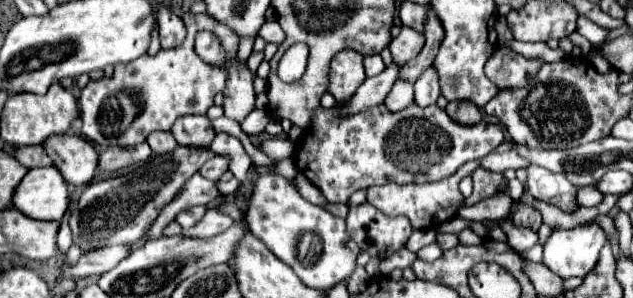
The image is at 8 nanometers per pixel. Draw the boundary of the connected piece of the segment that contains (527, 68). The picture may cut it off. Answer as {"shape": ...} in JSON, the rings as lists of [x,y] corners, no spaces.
{"shape":[[[500,47],[488,59],[484,73],[500,89],[530,87],[534,83],[534,77],[540,65],[542,61],[538,59],[524,59],[520,53],[508,47]]]}

